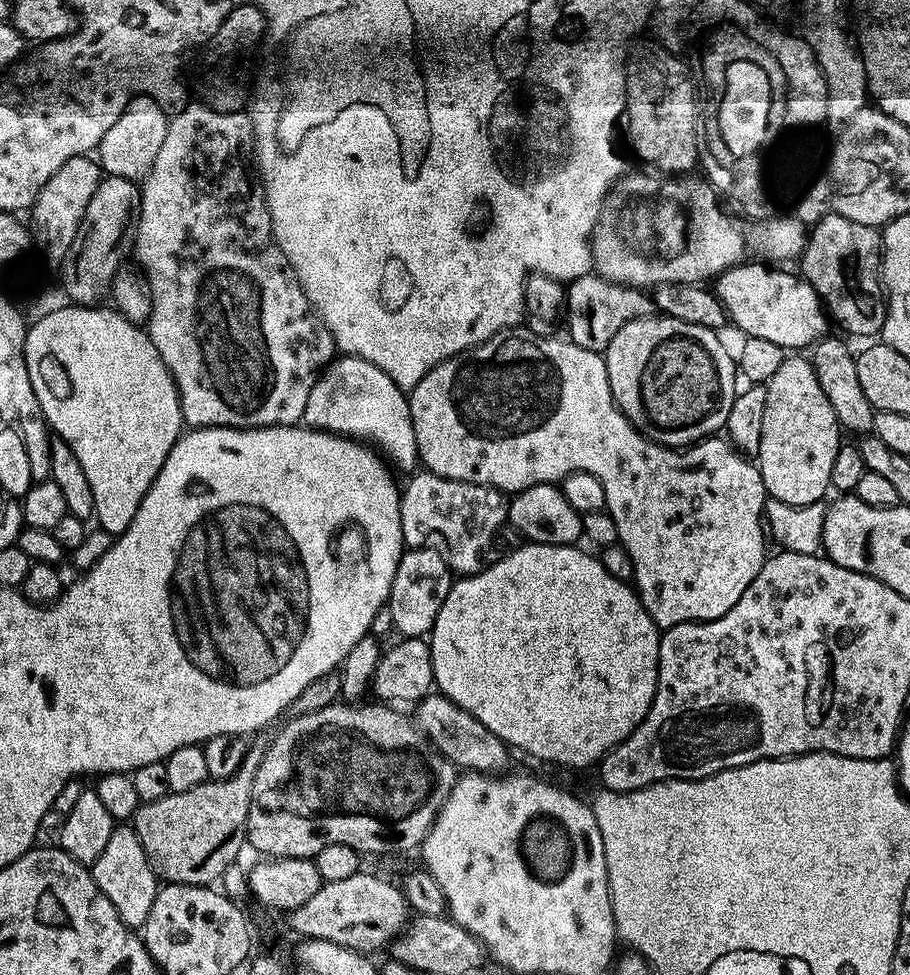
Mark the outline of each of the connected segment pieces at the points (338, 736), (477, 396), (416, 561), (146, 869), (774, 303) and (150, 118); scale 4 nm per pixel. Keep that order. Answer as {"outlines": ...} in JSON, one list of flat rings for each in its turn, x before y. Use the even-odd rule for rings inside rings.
{"outlines":[[[337,702,326,706,326,710,314,710,310,714,292,716,289,724,273,738,264,749,262,766,258,766,258,774,254,774,254,786,250,794,250,814,248,815,248,831,246,840,253,844,258,851,264,852,268,858,298,858,306,860,314,858,322,846,350,846,355,852,367,854,367,852,408,852,421,843,427,836,429,829,440,812,440,807,446,802,450,790,456,784,458,769,451,764,441,752,427,740,420,729,411,719,408,720,400,712,395,712,395,707,384,702,376,704,360,704,364,702]],[[525,326,504,328,496,332,486,342,477,348,469,348,467,352,460,352,450,359,434,366,410,390,408,405,410,418,414,422,414,438,418,442,418,460,427,471,438,474,442,478,450,478,458,482,471,484,485,484,488,488,496,488,505,494,515,494,526,490,530,486,539,484,556,484,558,478,570,475,572,472,594,474,598,482,602,482,604,491,604,508,614,518,614,526,618,530,618,542,632,559,632,580,634,591,640,597,642,606,650,614,657,628,673,628,679,624,694,624,705,620,717,620,734,606,754,578,758,577,766,559,764,552,764,536,766,540,766,524,764,521,764,501,766,493,762,474,759,467,749,457,739,453,727,439,713,434,698,440,683,448,667,448,664,444,656,444,647,440,620,412,614,402,610,382,606,374,606,362,603,355,591,352,582,346,573,344,567,338,556,340,555,335,539,336,532,334]],[[408,548,398,562,386,605,386,616,388,612,393,626,400,631,399,635,404,638,427,637,453,583,454,573,442,554,438,554,433,548]],[[117,826,110,834,102,854,90,865,90,871,98,890,110,898,110,906,118,910,118,918,127,928,143,929,146,918,150,918,150,906,154,906,154,898,158,891,158,878,146,858,146,850,142,850,142,842,130,826]],[[741,262,734,268,727,268,714,280,714,291,722,302,727,319,741,328,744,336,766,338,766,342,774,342,774,346,785,350,804,350,816,344,826,336,830,316,824,307,823,300,816,293,816,288,795,271,783,272,783,267,769,266,764,262]],[[152,94,136,96,128,103,122,118,118,118,118,122,114,122,110,130,106,130,106,138,102,138,98,149,98,163,107,175,137,182,148,179,150,170,158,158,158,150,162,150,170,119,169,113,164,113,165,105,160,105,159,102,161,103]]]}

